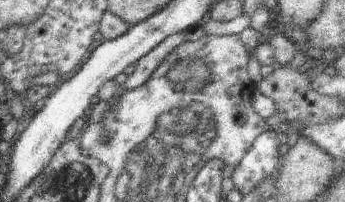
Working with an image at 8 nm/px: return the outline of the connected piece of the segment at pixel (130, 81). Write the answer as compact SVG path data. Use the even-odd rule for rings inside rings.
M183 32L169 35L136 62L134 71L128 75L126 82L122 86L127 90L131 90L139 85L144 85L144 82L148 81L148 78L152 75L152 72L158 69L160 62L164 61L164 58L184 41Z

